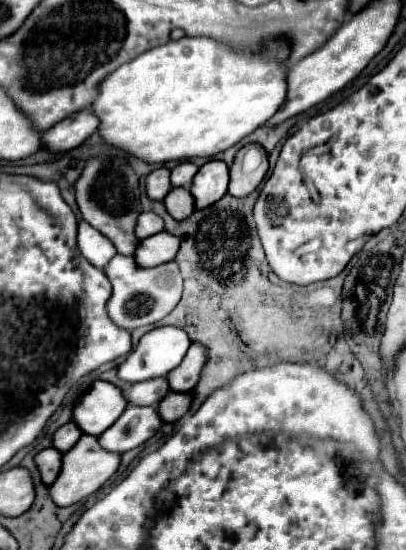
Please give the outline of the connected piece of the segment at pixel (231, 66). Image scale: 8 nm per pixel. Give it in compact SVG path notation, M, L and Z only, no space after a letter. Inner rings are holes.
M183 37L149 49L99 83L99 93L91 103L91 111L99 119L97 133L109 147L117 147L151 165L213 157L253 133L283 105L287 93L283 57L287 55L285 41L271 41L263 55L243 55L207 37Z

